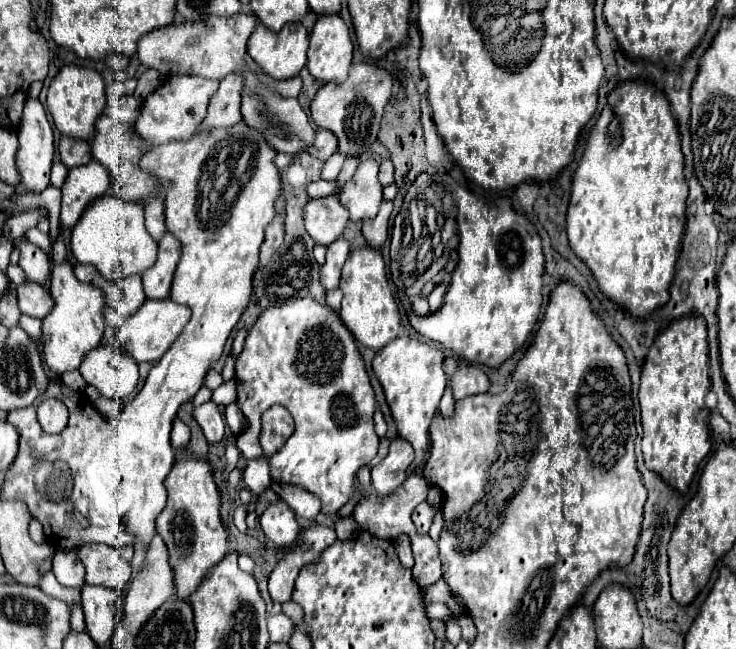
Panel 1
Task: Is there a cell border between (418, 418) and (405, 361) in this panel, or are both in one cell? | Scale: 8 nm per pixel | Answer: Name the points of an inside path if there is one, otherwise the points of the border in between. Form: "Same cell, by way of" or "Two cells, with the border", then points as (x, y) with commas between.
Same cell, by way of (417, 415)

